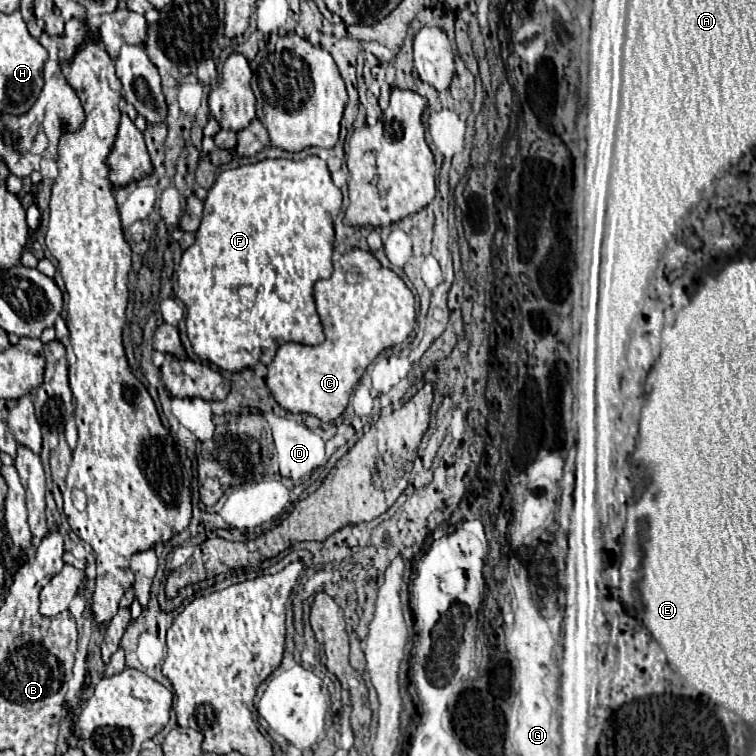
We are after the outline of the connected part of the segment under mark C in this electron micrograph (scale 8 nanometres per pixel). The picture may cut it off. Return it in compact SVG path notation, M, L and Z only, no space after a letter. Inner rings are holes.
M359 248L345 252L337 262L331 278L315 284L317 313L325 330L325 342L319 346L283 344L273 362L267 366L267 386L281 408L289 412L305 412L317 416L321 422L333 422L347 408L353 386L363 376L365 368L387 348L401 344L409 338L415 326L415 298L405 282L389 268L383 268L371 252Z

